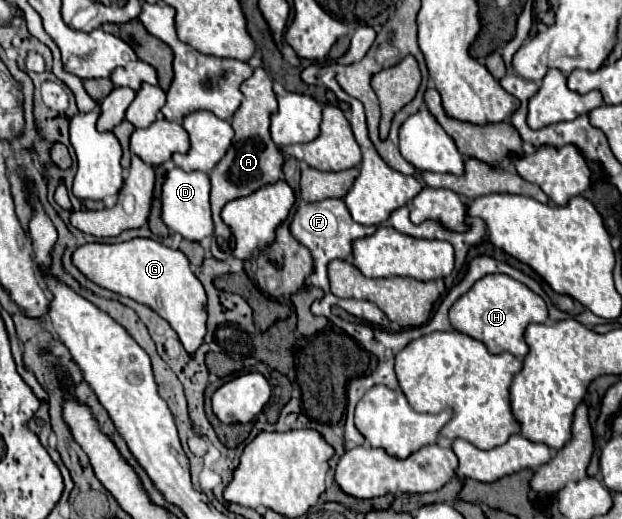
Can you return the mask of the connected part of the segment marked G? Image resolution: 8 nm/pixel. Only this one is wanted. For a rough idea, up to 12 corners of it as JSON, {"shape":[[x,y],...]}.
{"shape":[[152,238],[90,242],[88,280],[146,304],[190,354],[206,292],[180,250]]}

